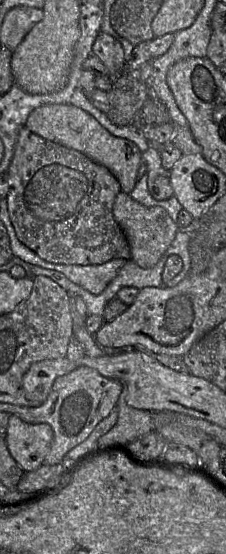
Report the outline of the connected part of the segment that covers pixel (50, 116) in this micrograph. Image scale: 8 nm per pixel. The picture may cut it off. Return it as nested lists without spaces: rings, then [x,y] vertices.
[[[70,104],[42,105],[29,114],[25,126],[36,135],[76,150],[108,168],[119,181],[121,191],[130,194],[134,189],[142,164],[142,152],[132,141],[110,134],[86,111]]]

